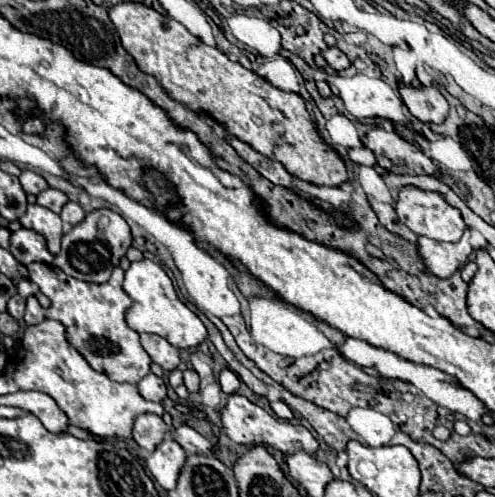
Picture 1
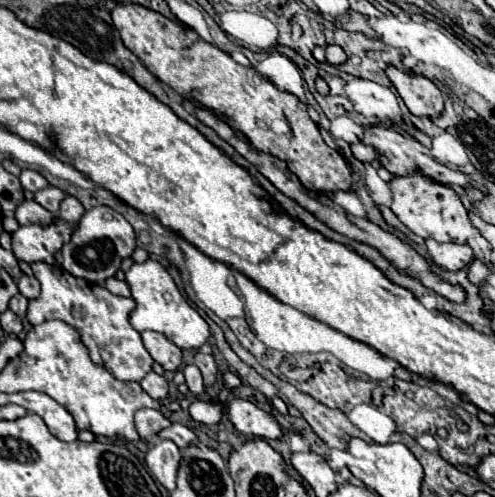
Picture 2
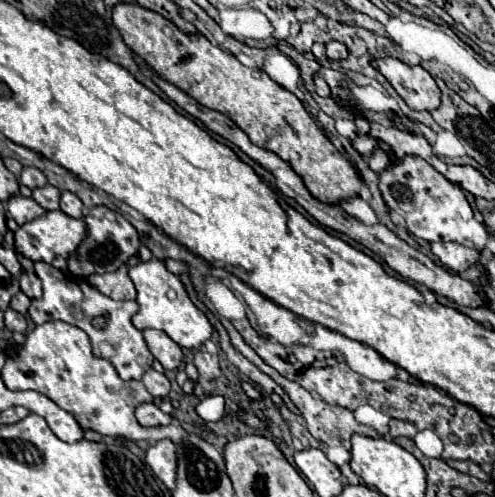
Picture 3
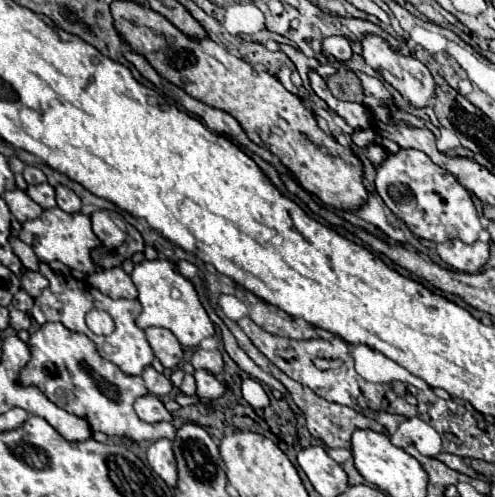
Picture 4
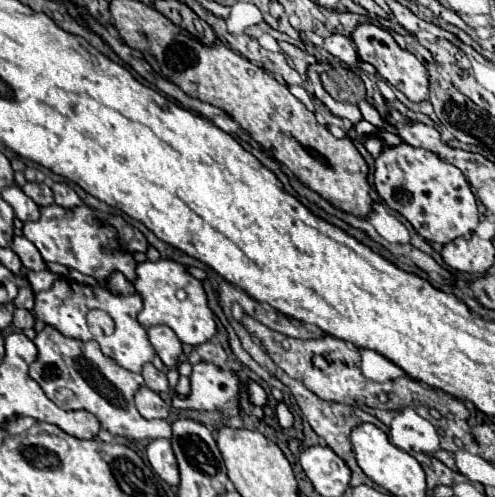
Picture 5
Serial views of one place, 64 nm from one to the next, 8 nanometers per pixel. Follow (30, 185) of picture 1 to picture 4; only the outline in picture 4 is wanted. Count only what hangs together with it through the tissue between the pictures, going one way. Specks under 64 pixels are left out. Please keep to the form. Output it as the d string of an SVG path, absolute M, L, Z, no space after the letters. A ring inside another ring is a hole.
M26 166L26 170L24 170L24 180L26 180L28 184L42 184L42 182L46 182L46 176L44 176L44 172L42 172L40 168L36 168L36 166Z

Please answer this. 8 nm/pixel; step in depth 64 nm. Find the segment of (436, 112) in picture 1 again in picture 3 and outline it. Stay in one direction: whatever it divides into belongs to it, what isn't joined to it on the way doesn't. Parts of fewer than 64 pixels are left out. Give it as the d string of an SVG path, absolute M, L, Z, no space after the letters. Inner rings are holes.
M390 56L374 60L372 66L386 76L410 110L432 112L440 106L440 88L422 66L408 66Z

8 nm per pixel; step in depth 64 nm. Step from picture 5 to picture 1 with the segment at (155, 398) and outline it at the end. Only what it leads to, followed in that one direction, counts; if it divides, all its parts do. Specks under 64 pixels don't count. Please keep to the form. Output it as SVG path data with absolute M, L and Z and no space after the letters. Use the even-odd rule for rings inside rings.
M142 414L134 422L132 438L134 438L134 442L140 448L152 452L162 442L166 430L168 430L168 426L164 424L164 420L160 416L156 416L156 414Z

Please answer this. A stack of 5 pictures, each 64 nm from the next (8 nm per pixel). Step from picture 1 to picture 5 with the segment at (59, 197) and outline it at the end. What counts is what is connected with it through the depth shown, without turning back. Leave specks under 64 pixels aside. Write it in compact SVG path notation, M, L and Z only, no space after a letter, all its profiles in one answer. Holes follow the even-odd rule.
M28 182L24 188L24 194L30 196L38 206L50 206L54 202L54 194L46 184L38 184L38 182Z

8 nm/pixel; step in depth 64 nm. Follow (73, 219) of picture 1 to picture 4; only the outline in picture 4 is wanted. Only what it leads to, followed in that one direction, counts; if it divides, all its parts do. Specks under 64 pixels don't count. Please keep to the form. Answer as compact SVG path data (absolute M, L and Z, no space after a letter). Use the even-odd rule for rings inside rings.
M56 186L56 202L58 202L58 206L64 210L64 212L68 212L68 214L76 214L76 212L80 212L80 208L82 208L82 202L80 202L80 198L70 190L70 188L66 188L66 186Z

